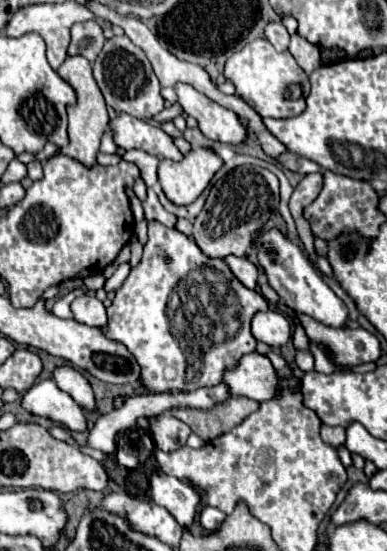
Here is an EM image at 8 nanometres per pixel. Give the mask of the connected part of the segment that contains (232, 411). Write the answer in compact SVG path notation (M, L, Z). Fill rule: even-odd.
M230 397L226 403L216 405L214 409L208 411L172 409L170 413L184 421L198 437L202 437L204 441L212 441L214 437L220 437L222 433L228 433L230 429L240 425L258 407L260 407L258 401L246 397Z

